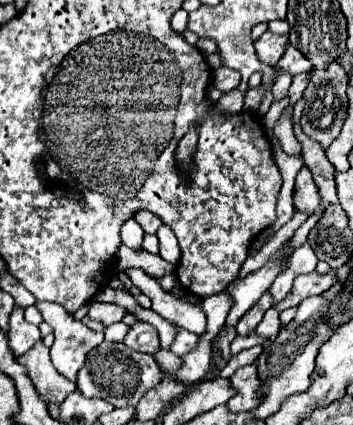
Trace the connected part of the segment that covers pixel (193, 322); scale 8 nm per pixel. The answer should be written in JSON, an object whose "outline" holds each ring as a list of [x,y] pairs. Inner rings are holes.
{"outline":[[[127,269],[125,273],[129,275],[131,283],[153,301],[153,311],[157,311],[161,317],[197,335],[205,331],[205,313],[201,311],[201,307],[191,305],[183,295],[175,297],[171,293],[165,293],[159,281],[149,277],[143,269]]]}

